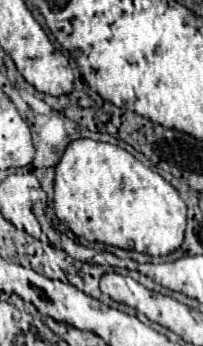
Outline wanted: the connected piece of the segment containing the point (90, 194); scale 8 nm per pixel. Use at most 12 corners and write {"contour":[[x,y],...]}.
{"contour":[[73,140],[53,208],[149,256],[183,242],[179,192],[127,150]]}

